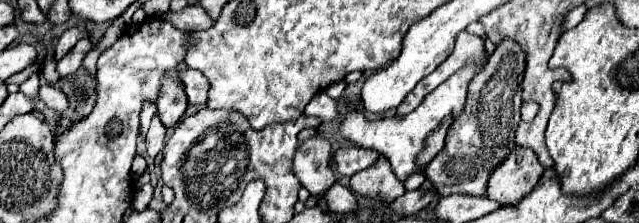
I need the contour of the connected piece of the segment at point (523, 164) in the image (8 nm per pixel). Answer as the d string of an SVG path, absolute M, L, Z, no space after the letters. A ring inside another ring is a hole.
M515 148L505 164L495 168L487 184L487 196L501 206L513 206L521 202L537 184L543 174L543 166L529 148Z

